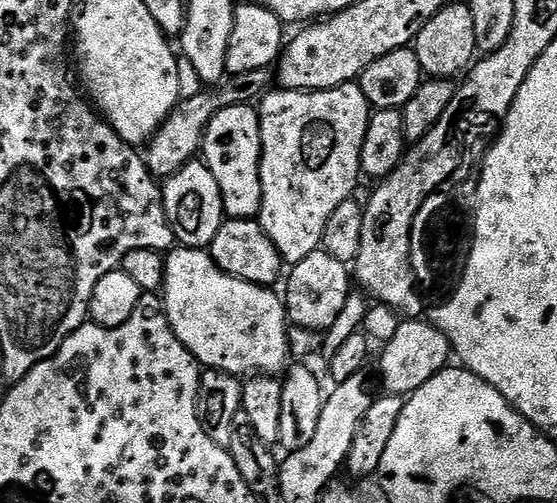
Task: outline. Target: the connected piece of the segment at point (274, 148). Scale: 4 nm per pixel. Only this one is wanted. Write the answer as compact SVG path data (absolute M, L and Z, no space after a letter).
M347 82L331 90L275 88L263 95L257 109L261 124L261 208L257 221L265 236L273 240L284 263L294 264L322 247L329 216L333 216L333 211L354 195L351 193L361 179L361 144L365 140L373 107L355 82Z

